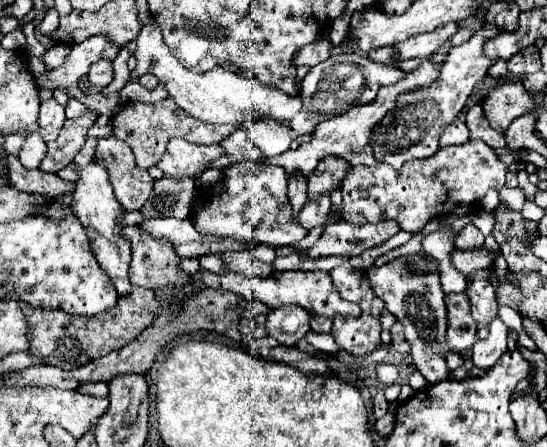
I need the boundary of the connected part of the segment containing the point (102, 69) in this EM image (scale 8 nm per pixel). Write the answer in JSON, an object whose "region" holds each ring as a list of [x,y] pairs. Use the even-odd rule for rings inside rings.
{"region":[[[98,61],[90,67],[90,73],[88,73],[88,81],[92,85],[98,85],[98,87],[106,87],[110,81],[114,79],[114,69],[112,69],[112,61]]]}

